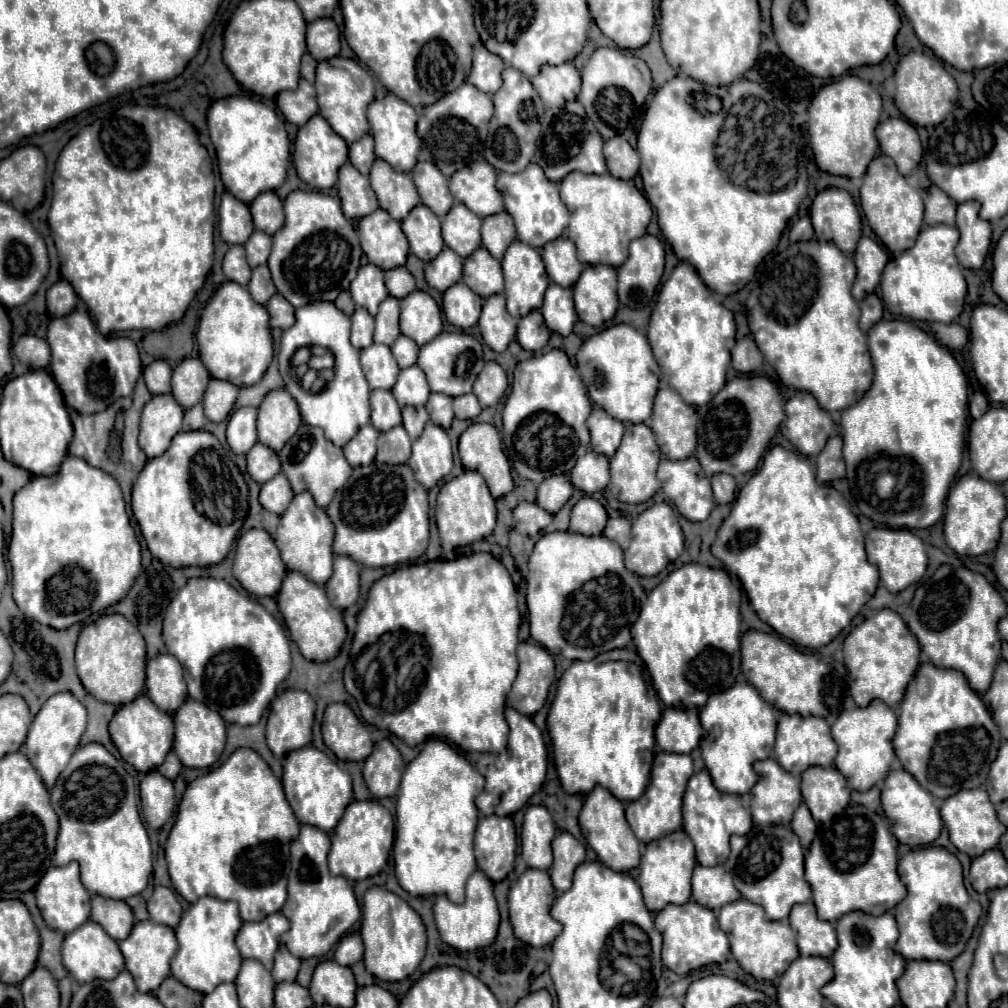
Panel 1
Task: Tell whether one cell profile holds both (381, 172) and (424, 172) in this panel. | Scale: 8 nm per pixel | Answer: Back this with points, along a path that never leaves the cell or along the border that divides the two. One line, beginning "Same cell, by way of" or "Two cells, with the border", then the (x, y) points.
Two cells, with the border (411, 173), (411, 175), (413, 176), (414, 184), (416, 185), (417, 191), (419, 192), (421, 203)

